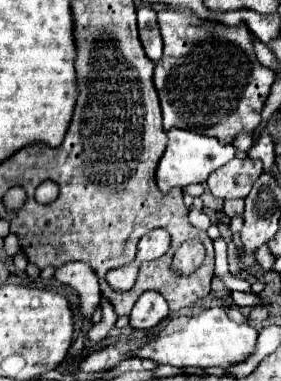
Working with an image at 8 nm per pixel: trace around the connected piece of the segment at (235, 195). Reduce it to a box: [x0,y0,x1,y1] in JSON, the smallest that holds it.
[207,157,263,199]

